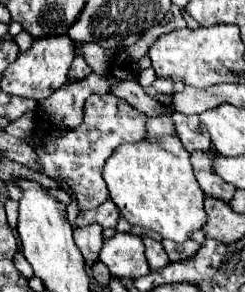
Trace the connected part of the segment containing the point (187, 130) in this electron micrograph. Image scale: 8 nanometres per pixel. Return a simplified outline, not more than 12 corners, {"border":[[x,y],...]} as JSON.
{"border":[[175,112],[183,146],[189,152],[211,148],[209,132],[195,116]]}

